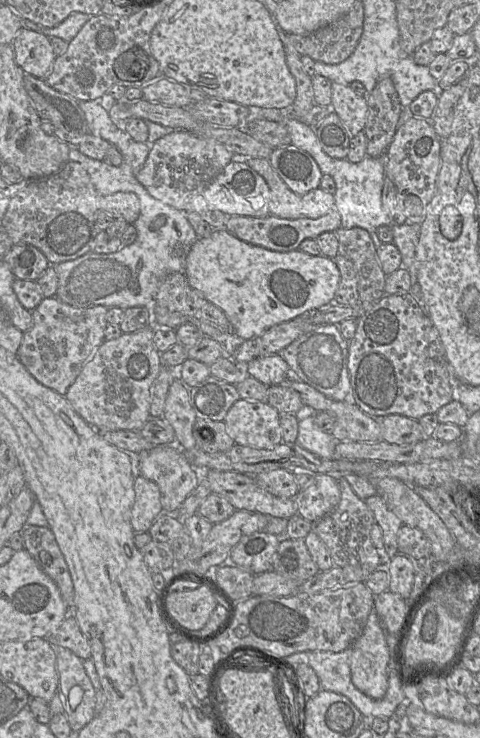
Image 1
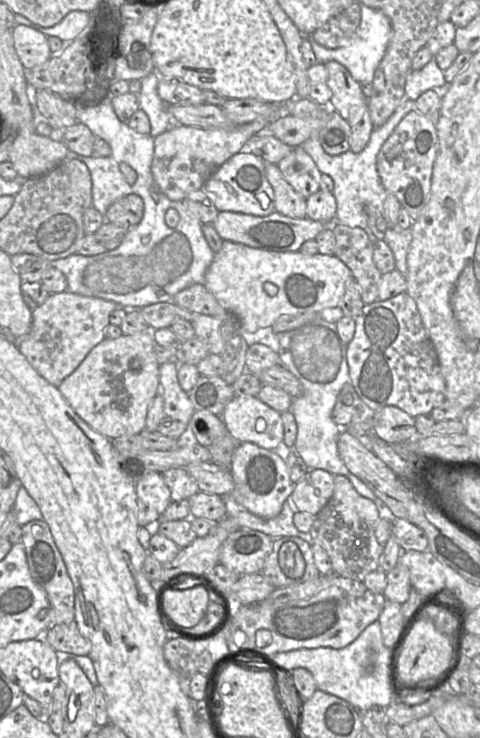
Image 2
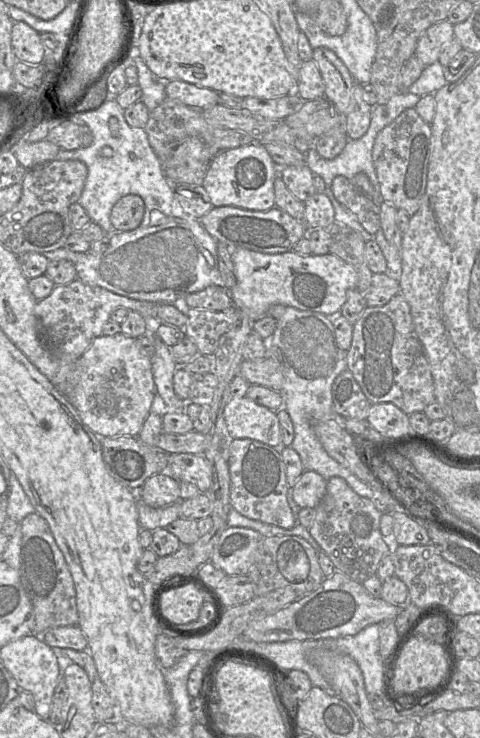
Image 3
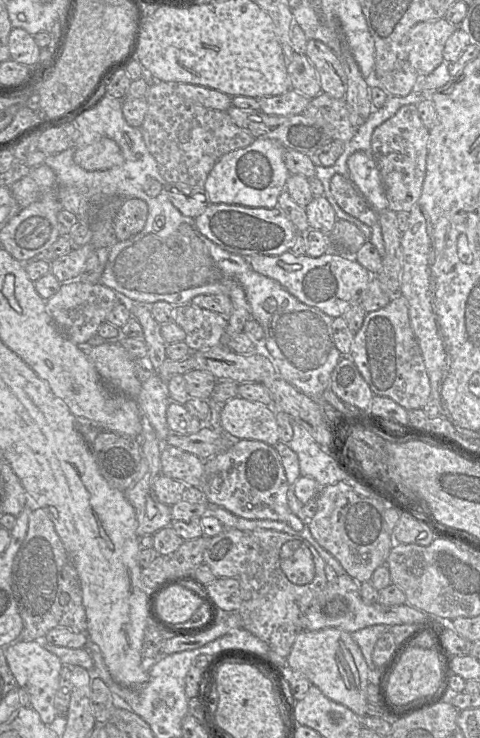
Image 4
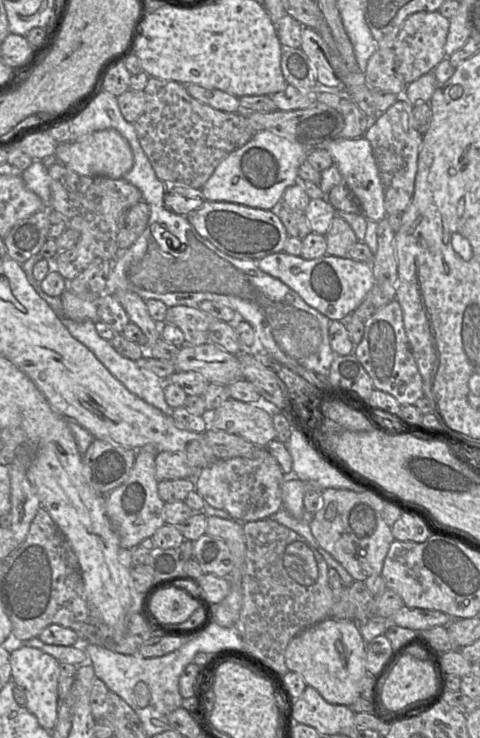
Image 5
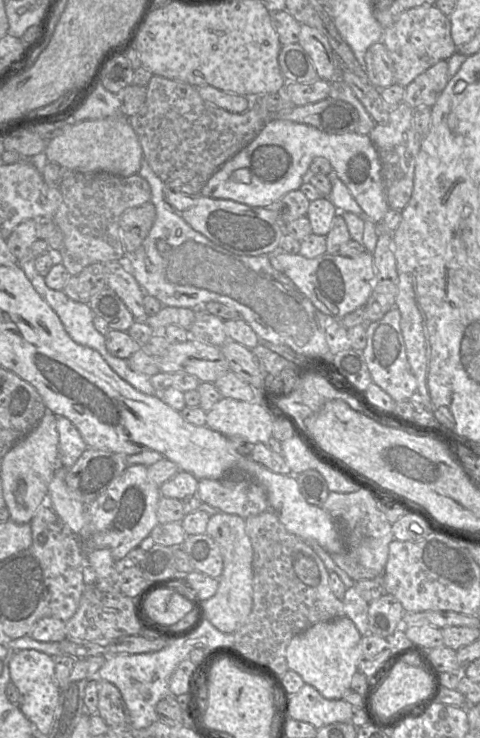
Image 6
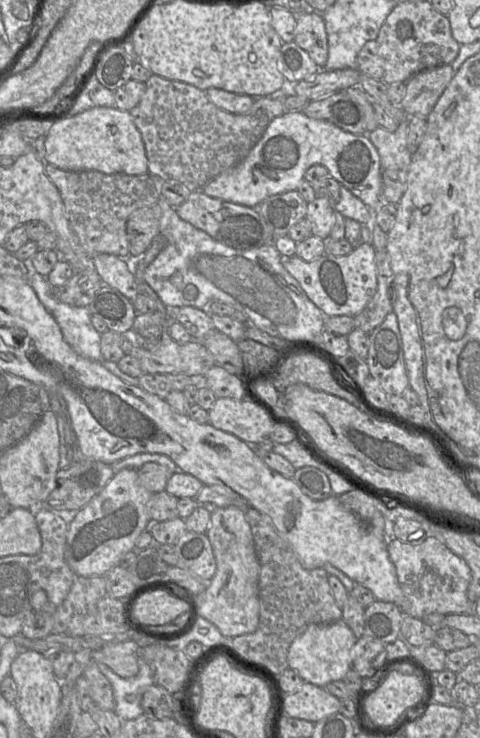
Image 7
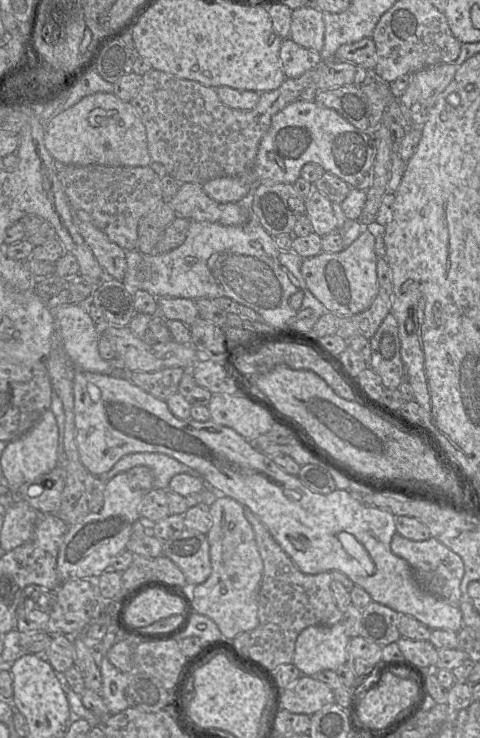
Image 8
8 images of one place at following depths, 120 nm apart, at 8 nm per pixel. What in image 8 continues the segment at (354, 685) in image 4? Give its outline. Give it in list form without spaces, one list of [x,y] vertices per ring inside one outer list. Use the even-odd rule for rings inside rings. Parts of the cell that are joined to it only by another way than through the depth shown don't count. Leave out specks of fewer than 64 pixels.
[[[341,621],[332,626],[309,626],[303,629],[296,639],[292,664],[304,676],[313,676],[324,670],[336,671],[347,663],[349,641]]]

